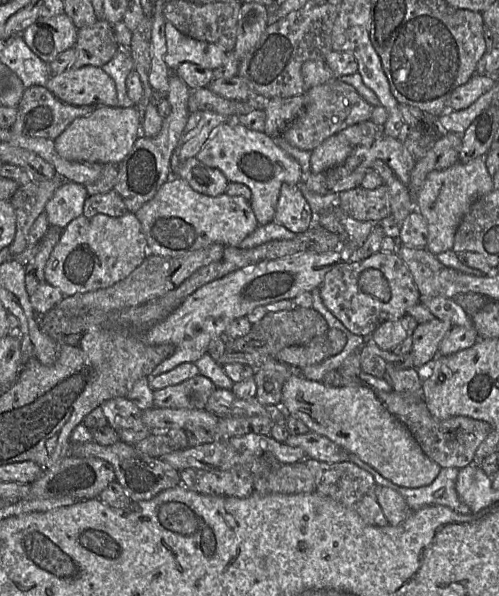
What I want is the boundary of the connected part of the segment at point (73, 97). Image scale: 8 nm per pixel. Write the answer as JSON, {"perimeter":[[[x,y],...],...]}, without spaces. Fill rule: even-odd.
{"perimeter":[[[92,65],[53,74],[46,87],[61,101],[75,106],[116,107],[118,102],[114,80],[101,67]]]}

